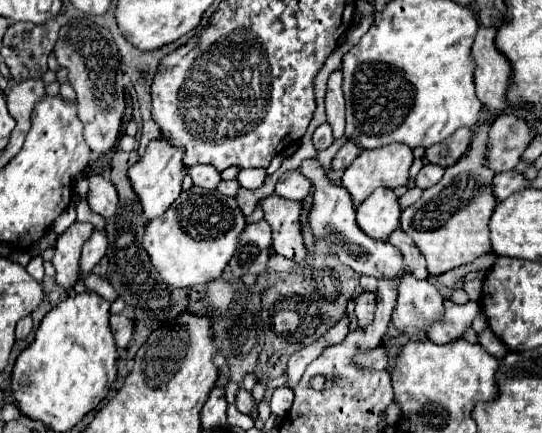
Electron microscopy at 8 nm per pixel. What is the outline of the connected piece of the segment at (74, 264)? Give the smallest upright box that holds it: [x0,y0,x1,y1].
[51,223,93,291]

